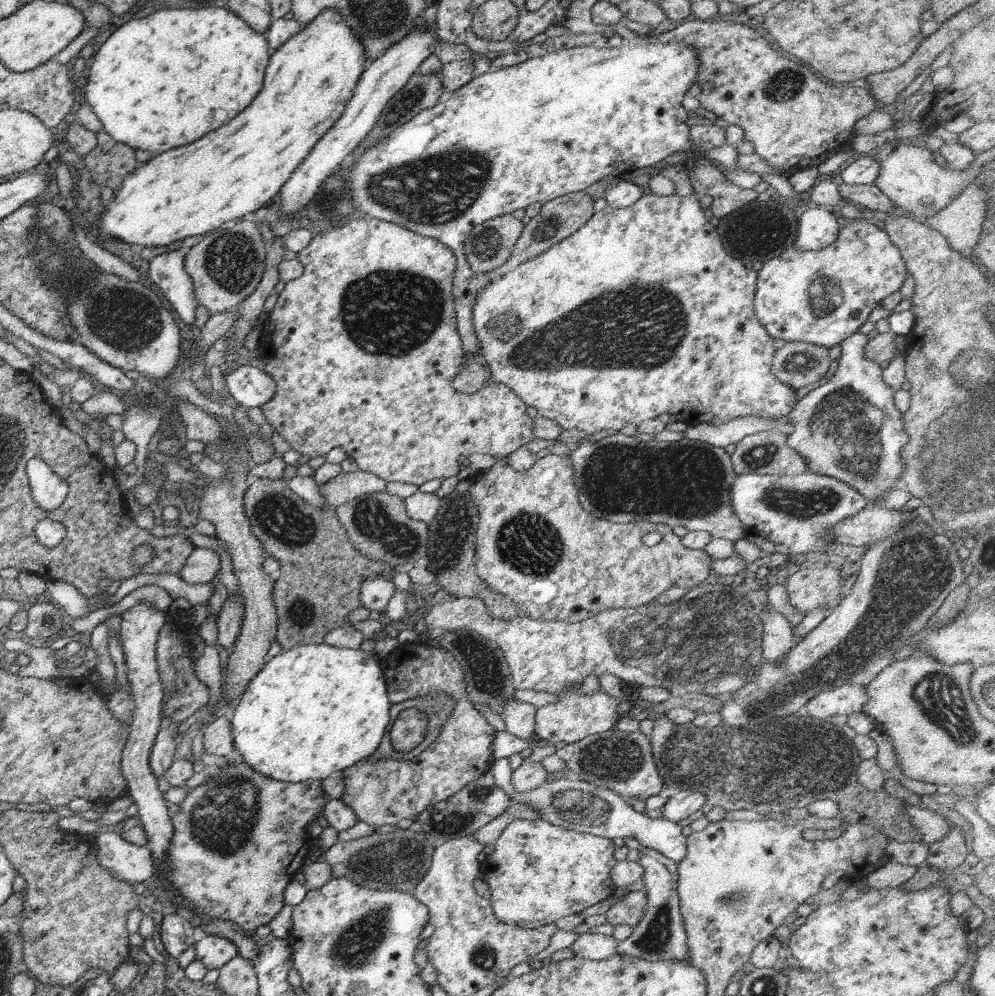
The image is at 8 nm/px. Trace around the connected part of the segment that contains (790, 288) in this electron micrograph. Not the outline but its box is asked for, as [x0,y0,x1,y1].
[755,219,907,347]

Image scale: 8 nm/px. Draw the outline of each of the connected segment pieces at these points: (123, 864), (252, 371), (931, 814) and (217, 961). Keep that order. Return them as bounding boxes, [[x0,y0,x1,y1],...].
[[96,828,157,884],[226,365,277,407],[904,803,951,845],[194,935,240,970]]

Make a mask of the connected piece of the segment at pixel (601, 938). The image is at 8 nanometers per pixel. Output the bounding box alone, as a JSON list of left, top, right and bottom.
[570,933,619,961]

